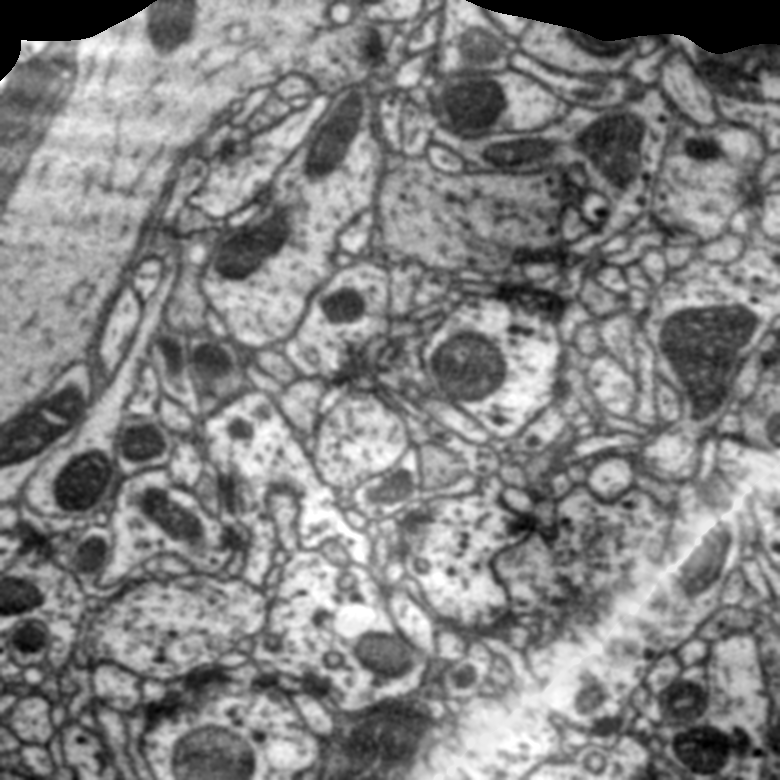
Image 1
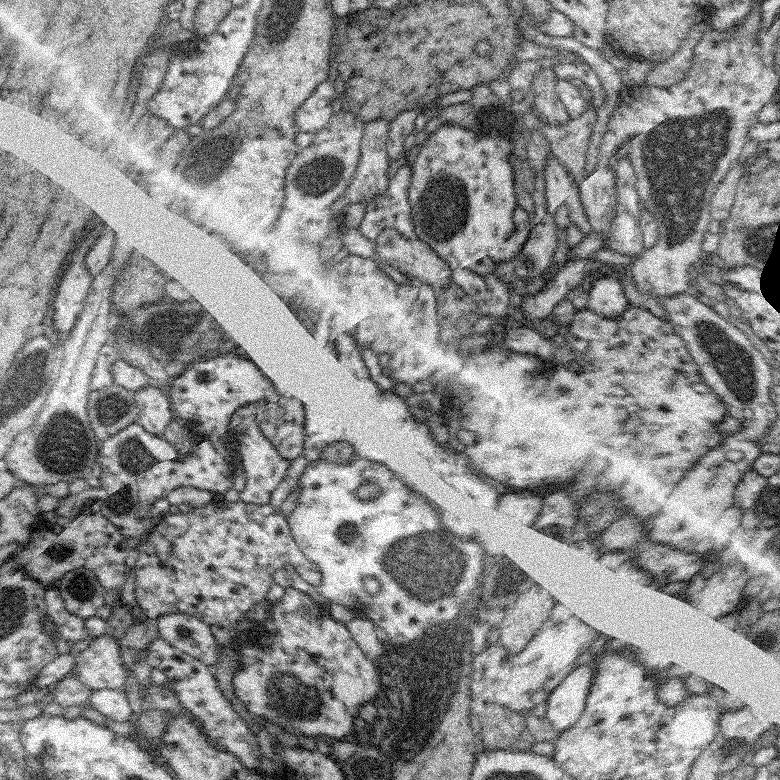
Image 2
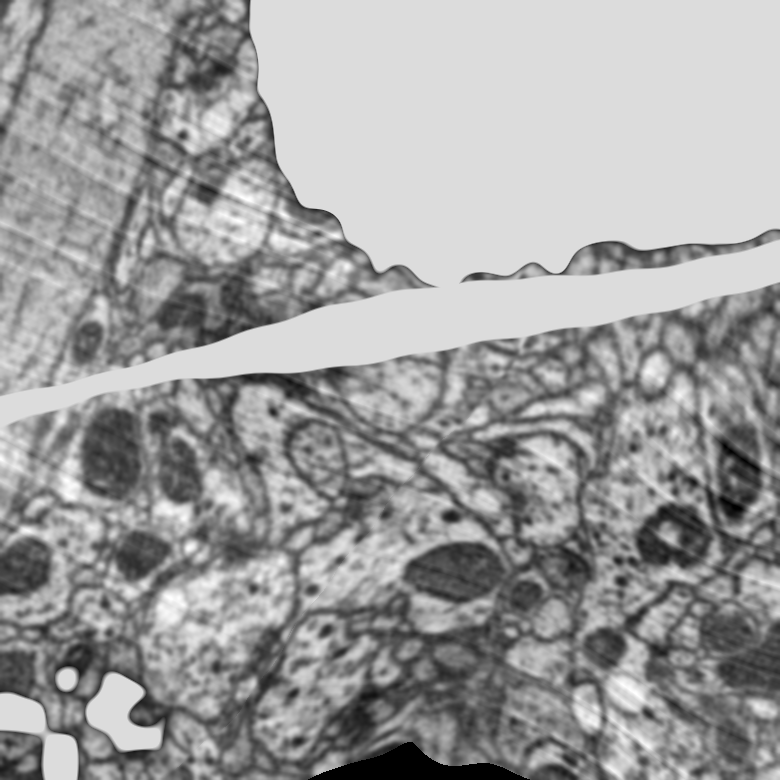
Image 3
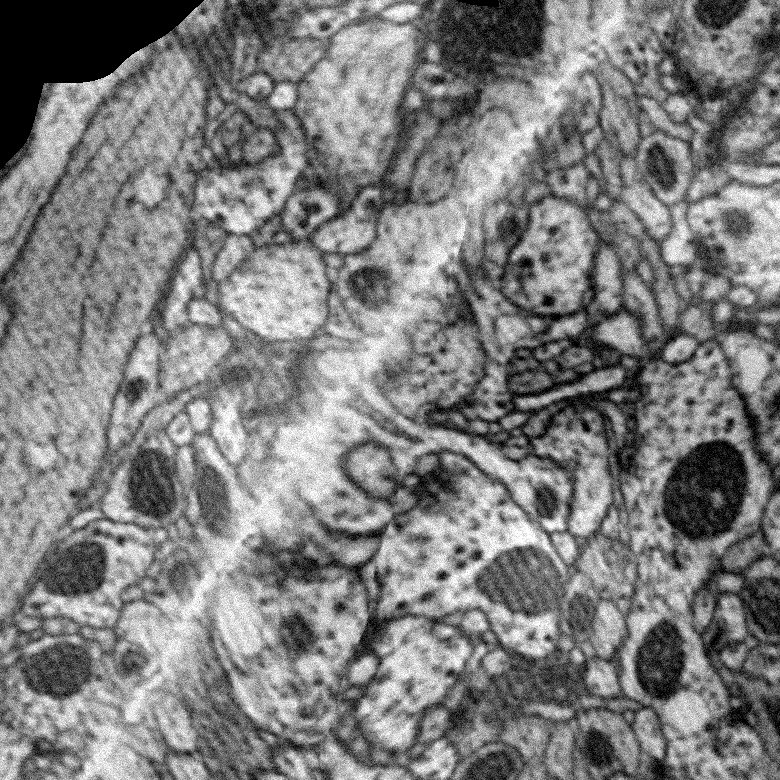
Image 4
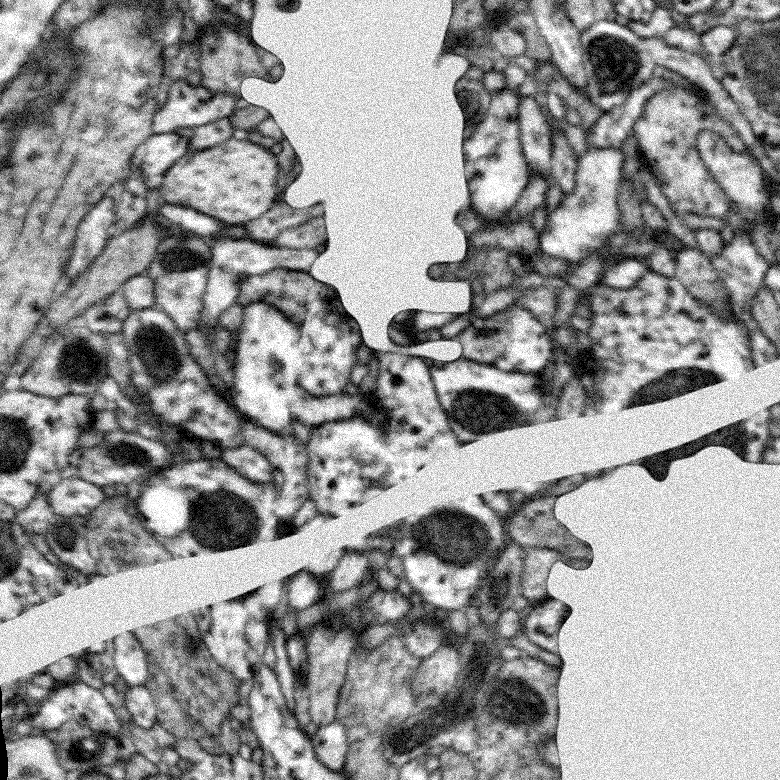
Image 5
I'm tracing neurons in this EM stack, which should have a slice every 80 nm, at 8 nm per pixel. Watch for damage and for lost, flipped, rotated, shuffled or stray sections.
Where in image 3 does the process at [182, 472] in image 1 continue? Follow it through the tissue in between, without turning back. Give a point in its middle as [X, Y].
[192, 405]

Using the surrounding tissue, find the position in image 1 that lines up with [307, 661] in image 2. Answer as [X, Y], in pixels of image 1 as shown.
[239, 726]

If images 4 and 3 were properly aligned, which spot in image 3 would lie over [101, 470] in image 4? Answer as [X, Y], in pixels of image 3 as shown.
[55, 438]

